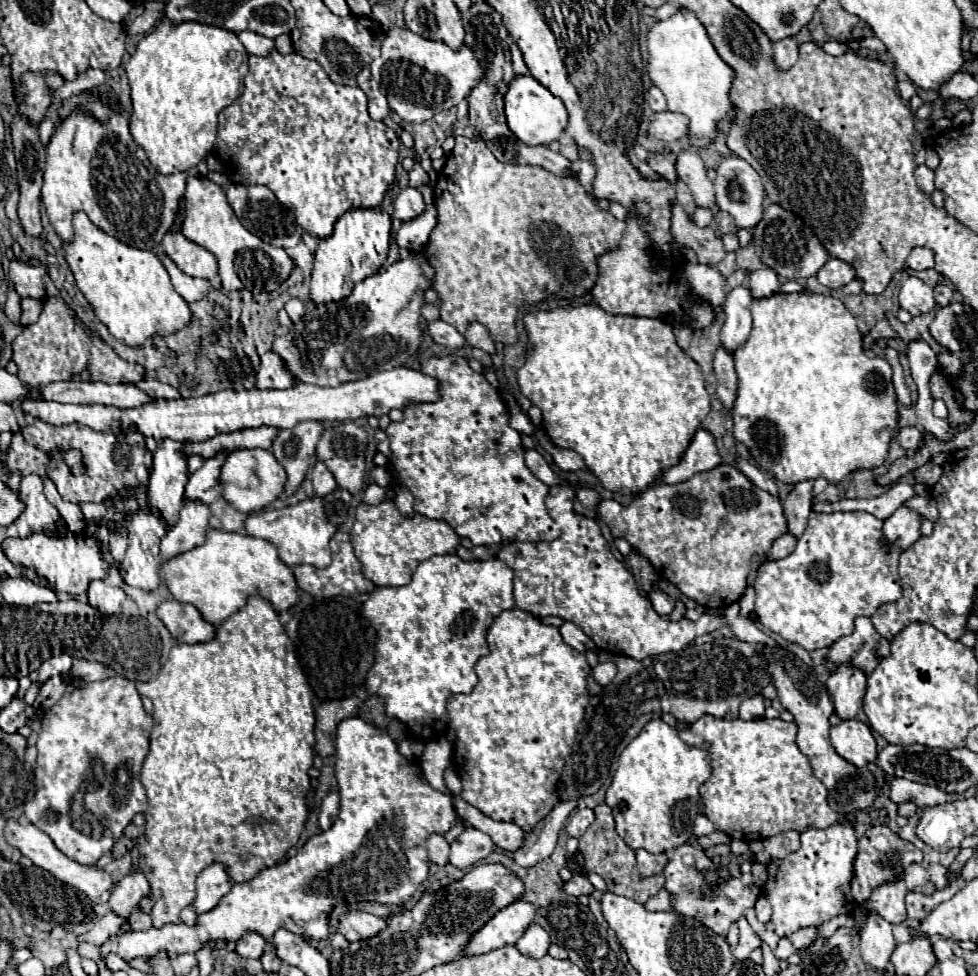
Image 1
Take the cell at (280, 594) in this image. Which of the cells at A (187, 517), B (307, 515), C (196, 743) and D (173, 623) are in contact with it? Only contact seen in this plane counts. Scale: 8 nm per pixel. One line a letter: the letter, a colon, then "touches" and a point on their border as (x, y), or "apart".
A: touches (190, 549)
B: touches (273, 545)
C: touches (247, 602)
D: touches (195, 607)

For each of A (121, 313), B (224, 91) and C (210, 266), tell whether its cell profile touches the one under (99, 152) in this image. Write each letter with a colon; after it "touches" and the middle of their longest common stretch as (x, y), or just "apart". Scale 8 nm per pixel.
A: touches (104, 232)
B: touches (147, 156)
C: touches (162, 239)

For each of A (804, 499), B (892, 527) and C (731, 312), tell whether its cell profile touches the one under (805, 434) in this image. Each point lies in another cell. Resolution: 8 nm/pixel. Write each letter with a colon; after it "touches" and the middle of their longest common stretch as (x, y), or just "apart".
A: touches (802, 481)
B: apart
C: touches (751, 327)

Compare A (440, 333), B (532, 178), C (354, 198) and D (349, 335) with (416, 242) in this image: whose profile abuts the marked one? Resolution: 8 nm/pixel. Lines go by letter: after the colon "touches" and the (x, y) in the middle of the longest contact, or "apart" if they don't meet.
A: apart
B: touches (433, 228)
C: apart
D: touches (415, 252)

